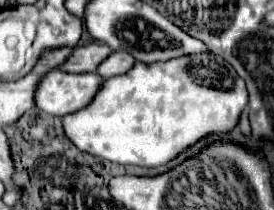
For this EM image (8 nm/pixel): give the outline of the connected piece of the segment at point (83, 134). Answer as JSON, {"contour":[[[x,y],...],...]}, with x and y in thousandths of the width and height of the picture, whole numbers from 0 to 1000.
{"contour":[[[642,276],[613,295],[569,295],[569,305],[518,305],[496,295],[496,314],[445,352],[394,371],[365,438],[343,457],[336,495],[299,514],[292,533],[270,533],[255,552],[234,552],[234,619],[248,657],[299,714],[336,743],[358,743],[372,762],[401,762],[453,790],[526,790],[526,800],[569,800],[599,790],[642,743],[657,743],[672,714],[708,695],[752,648],[825,648],[839,638],[876,571],[876,543],[891,533],[905,495],[905,429],[891,410],[891,381],[861,362],[854,324],[818,305],[818,362],[839,371],[832,419],[752,419],[708,390],[701,371],[701,314],[723,286],[686,276]]]}

